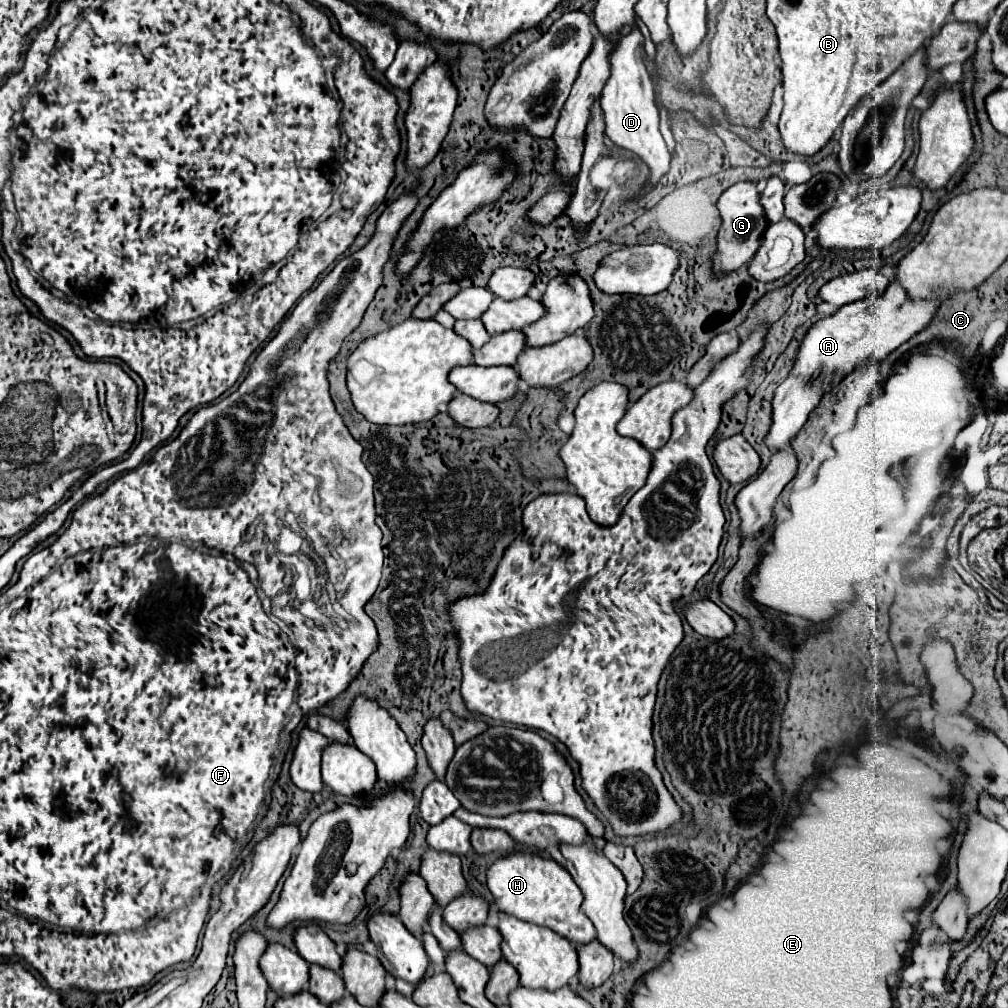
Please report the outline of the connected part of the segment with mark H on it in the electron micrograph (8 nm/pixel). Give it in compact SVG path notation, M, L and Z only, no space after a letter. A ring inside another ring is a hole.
M511 853L497 859L487 869L485 885L495 897L499 911L515 915L517 919L549 927L569 939L573 945L589 943L595 937L595 927L581 911L583 893L577 889L573 877L557 861L535 853Z

